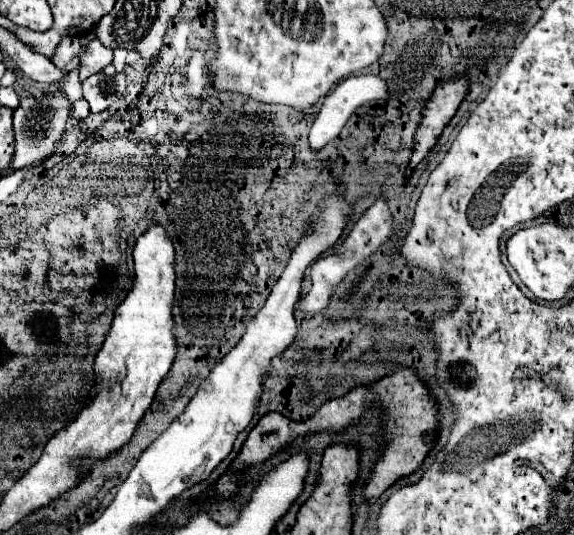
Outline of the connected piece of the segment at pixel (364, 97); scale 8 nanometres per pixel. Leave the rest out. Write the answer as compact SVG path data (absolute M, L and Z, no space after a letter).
M365 74L365 76L349 76L345 80L341 80L323 100L323 106L311 126L311 132L309 132L309 144L313 150L319 150L323 148L327 142L331 142L337 132L341 132L343 124L349 120L349 116L359 108L363 106L365 102L369 100L375 100L375 98L385 98L387 96L387 84L377 78L377 76L371 76L371 74Z

